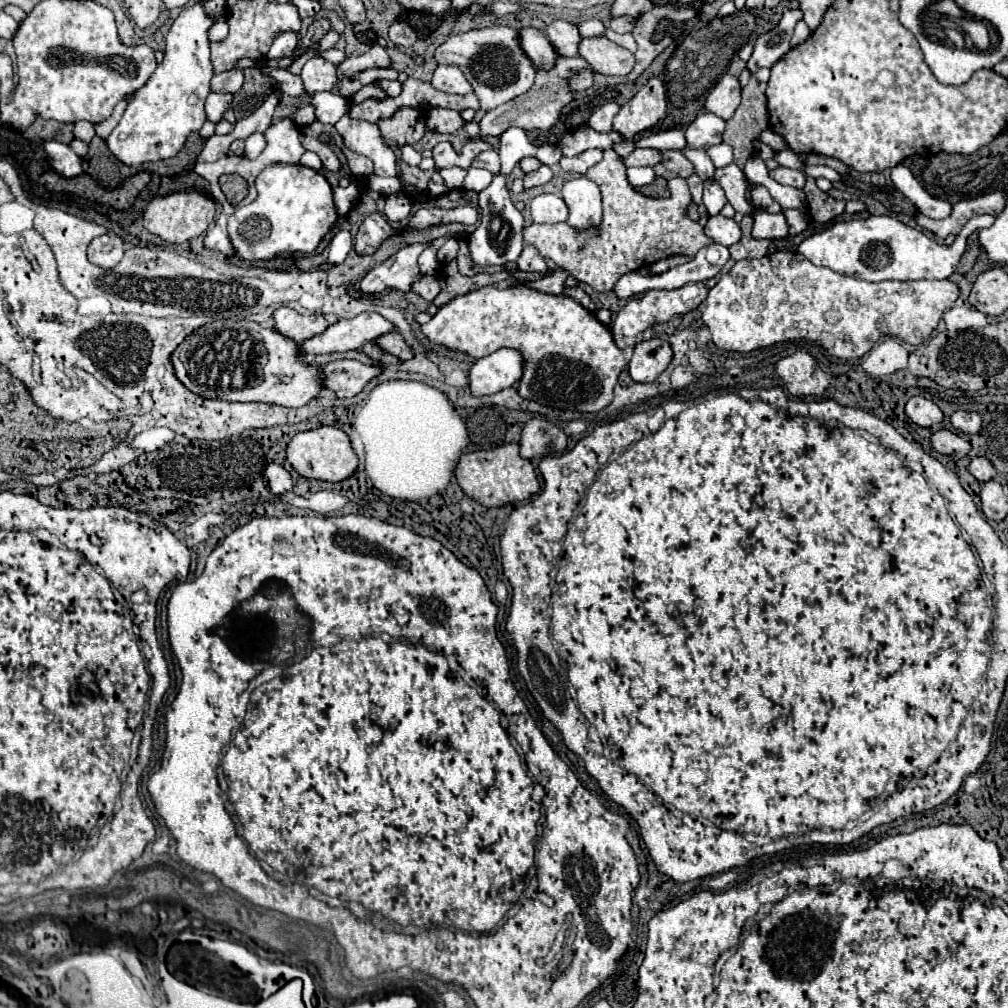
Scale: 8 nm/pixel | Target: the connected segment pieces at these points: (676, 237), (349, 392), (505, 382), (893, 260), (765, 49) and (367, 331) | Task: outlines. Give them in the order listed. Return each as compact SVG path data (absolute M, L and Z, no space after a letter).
M604 150L600 164L592 166L586 176L602 190L604 216L598 226L582 232L570 224L530 224L524 228L524 242L538 248L538 252L552 260L558 268L570 272L576 280L588 284L596 292L608 292L624 272L640 270L668 256L686 254L694 256L700 248L714 240L704 234L704 228L688 218L692 194L684 178L668 180L668 198L650 198L640 194L626 178L626 166L616 150Z
M334 360L324 366L326 388L334 390L338 398L352 398L382 372L376 364L360 364L358 360Z
M500 348L486 358L478 358L470 368L470 390L474 396L496 394L520 382L524 358L514 348Z
M990 214L974 216L956 236L956 240L950 246L946 246L934 242L924 232L910 228L892 216L868 216L848 222L836 222L830 228L812 234L798 246L798 252L804 254L814 266L826 266L838 274L868 282L924 280L924 278L944 280L950 278L950 274L956 270L956 264L960 262L966 250L968 236L974 230L990 228L994 220L996 218Z
M790 8L782 14L782 20L778 22L778 26L774 30L760 34L754 42L754 52L748 60L748 68L752 72L756 72L762 66L772 68L792 48L790 38L794 34L796 24L802 18L804 18L804 12L800 8Z
M364 312L354 318L344 318L334 322L320 336L306 340L300 350L304 354L330 354L330 352L358 350L364 342L376 340L394 330L396 326L384 316L380 316L378 312Z

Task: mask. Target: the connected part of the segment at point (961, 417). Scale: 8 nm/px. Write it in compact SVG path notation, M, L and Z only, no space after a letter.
M956 410L950 416L950 422L956 430L964 432L964 434L976 434L982 426L982 418L978 412L970 412L970 410Z

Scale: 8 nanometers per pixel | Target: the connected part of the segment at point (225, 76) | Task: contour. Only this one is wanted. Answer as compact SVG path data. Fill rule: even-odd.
M228 70L222 74L214 74L212 78L212 90L216 92L238 92L244 84L244 72L242 70Z

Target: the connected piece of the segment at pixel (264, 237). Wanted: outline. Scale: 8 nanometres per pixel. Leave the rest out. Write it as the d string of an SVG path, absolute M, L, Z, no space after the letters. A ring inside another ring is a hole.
M274 164L260 172L256 188L258 198L236 210L228 220L228 238L236 256L246 262L258 262L276 260L284 252L314 254L338 218L328 180L320 172L300 164Z

